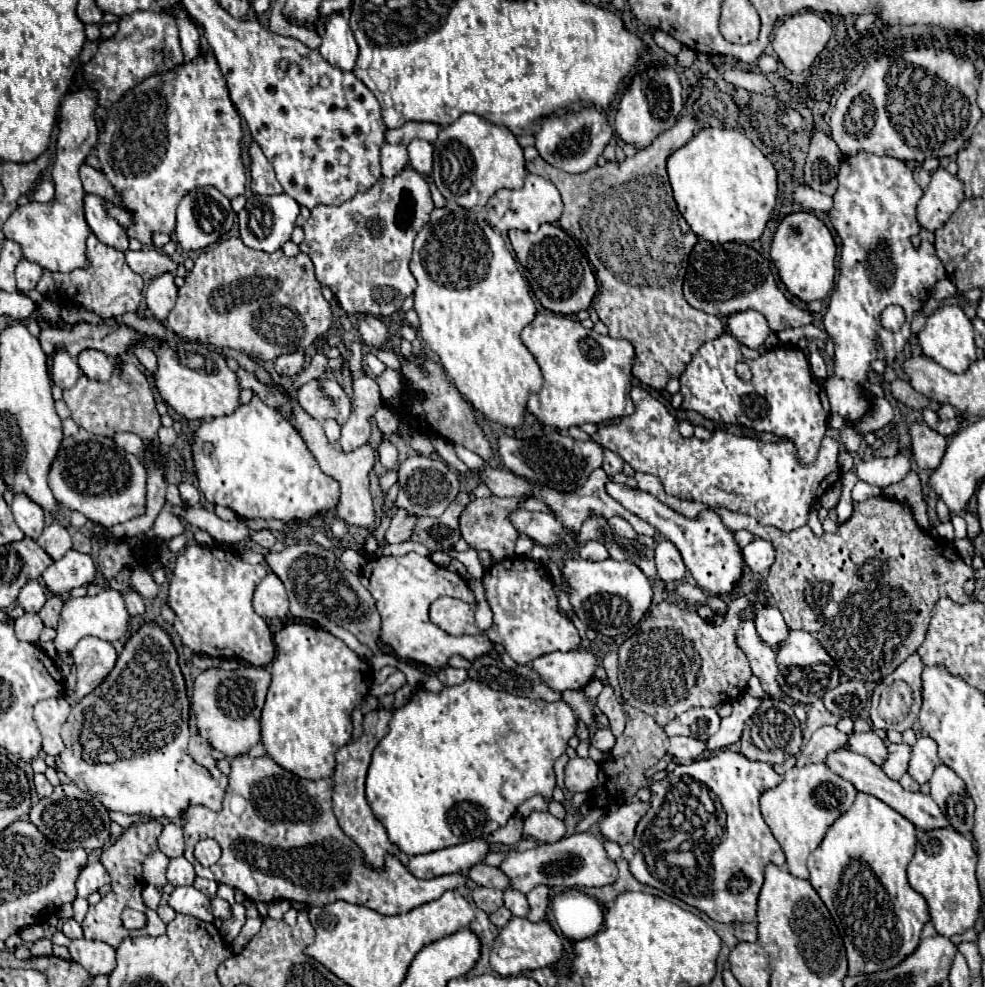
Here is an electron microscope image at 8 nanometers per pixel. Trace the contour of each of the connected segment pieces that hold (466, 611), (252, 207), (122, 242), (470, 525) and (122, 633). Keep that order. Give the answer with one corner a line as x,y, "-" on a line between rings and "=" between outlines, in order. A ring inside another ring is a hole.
437,598
429,608
429,618
435,626
451,636
479,634
475,624
475,604
465,604
457,598
=
253,194
251,198
247,198
245,208
239,212
241,240
245,246
249,246
253,250
263,250
263,252
271,254
271,252
283,248
283,244
291,238
297,216
299,216
299,204
291,196
287,196
287,194
279,194
279,196
=
95,194
85,196
85,218
91,228
91,232
107,246
113,246
117,250
127,250
127,232
125,228
107,212
105,200
=
489,496
489,498
477,498
467,504
467,508
461,514
459,520
459,530
463,540
469,544
469,548
475,550
487,550
493,554
495,562
501,562
503,558
511,558
515,552
515,542
519,538
519,530
509,520
509,514
515,512
519,502
527,500
529,496
519,496
519,498
499,498
499,496
=
103,590
97,596
83,596
83,598
67,598
63,612
61,612
61,620
59,620
59,628
57,628
57,638
53,640
55,648
59,652
71,652
75,648
75,644
85,638
85,636
95,636
107,642
115,642
115,640
123,640
129,634
129,610
125,606
125,598
121,596
121,592
117,590

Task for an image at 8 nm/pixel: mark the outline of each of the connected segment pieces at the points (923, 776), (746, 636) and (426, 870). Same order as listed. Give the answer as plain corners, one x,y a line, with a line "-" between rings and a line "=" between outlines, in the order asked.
921,736
917,738
915,746
913,746
913,754
911,754
911,762
909,762
909,774
913,776
913,780
921,786
927,784
933,770
941,764
939,756
937,756
937,746
935,740
931,740
929,736
=
753,620
741,622
735,638
737,646
747,654
747,660
753,668
753,674
761,680
763,690
773,698
783,698
783,690
779,688
775,676
777,676
777,662
775,652
759,638
=
475,838
459,846
449,846
429,854
411,856
409,870
417,878
435,878
435,876
457,874
457,872
465,874
471,866
479,864
487,856
487,852
489,852
489,842
483,838

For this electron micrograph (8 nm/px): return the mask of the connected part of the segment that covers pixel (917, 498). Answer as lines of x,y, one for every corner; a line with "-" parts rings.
909,472
901,482
891,484
889,488
883,490
883,494
887,496
887,492
891,492
891,498
897,500
905,500
913,510
915,510
915,520
921,528
929,528
929,516
927,516
927,502
921,490
921,480
917,476
917,472

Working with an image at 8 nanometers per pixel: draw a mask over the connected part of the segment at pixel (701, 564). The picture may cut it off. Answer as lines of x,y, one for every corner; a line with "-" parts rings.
609,482
605,488
621,506
625,506
629,512
633,512
635,516
639,516
641,520
645,520
647,524
657,528
657,532
661,536
665,536
667,540
671,540
677,546
687,570
691,572
691,576
697,582
697,586
701,586
703,590
713,592
717,596
723,596
723,598
735,592
735,586
739,584
739,580
743,576
743,568
745,568
743,550
735,542
733,530
727,530
727,526
723,526
723,520
719,518
719,514
715,514
715,510
703,510
703,514
699,514
699,518
691,520
691,518
685,518
683,514
675,512
667,504
663,504
649,492
641,492
637,488
629,488
627,484
613,484
613,482

